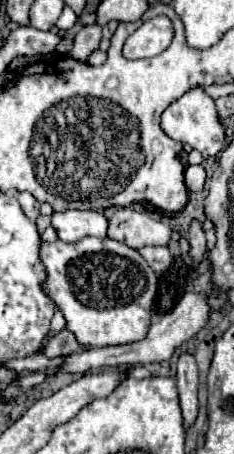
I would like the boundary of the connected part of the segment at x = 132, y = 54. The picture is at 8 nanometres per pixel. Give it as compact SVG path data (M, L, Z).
M154 16L152 20L144 22L136 32L128 36L128 40L124 42L122 54L128 60L152 58L168 48L168 44L172 42L172 36L174 36L174 28L170 18Z

